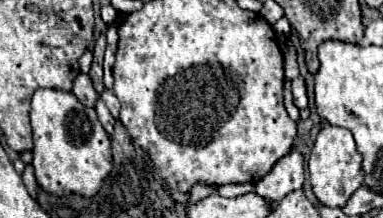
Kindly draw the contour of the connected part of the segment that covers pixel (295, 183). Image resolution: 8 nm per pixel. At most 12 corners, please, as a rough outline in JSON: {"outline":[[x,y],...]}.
{"outline":[[293,149],[263,179],[257,195],[281,201],[305,181],[303,155]]}

